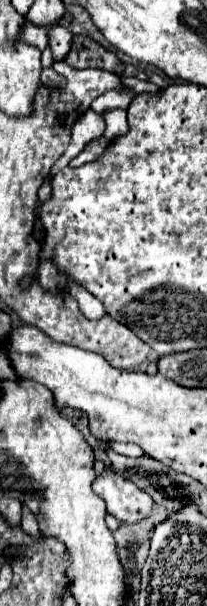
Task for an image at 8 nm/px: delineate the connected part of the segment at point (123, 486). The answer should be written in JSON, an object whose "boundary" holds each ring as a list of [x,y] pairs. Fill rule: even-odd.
{"boundary":[[[112,469],[94,479],[94,491],[106,501],[108,513],[112,513],[118,521],[136,523],[148,517],[154,507],[150,495],[146,495],[130,479],[114,473]]]}

